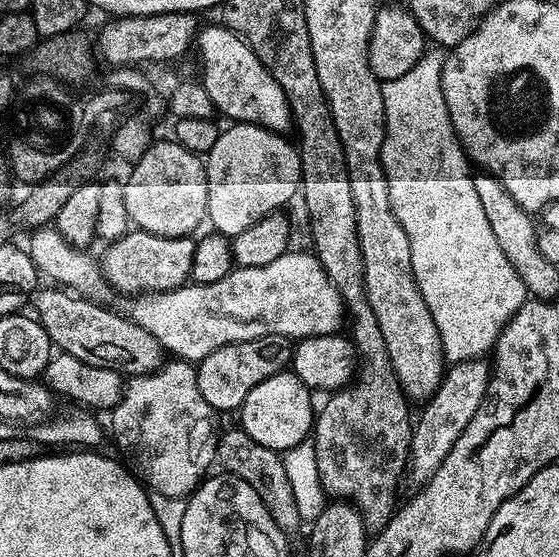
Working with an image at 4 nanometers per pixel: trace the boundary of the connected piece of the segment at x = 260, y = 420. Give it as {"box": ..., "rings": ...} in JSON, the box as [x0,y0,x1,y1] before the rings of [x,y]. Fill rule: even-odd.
{"box":[240,372,316,452],"rings":[[[293,372],[268,376],[268,380],[256,384],[256,388],[252,388],[252,392],[248,392],[240,411],[240,417],[242,417],[240,429],[248,432],[248,436],[252,436],[252,440],[256,440],[256,444],[264,444],[264,448],[272,448],[279,452],[288,451],[296,444],[305,442],[311,437],[316,417],[316,402],[314,406],[314,402],[310,398],[313,398],[311,390]]]}

